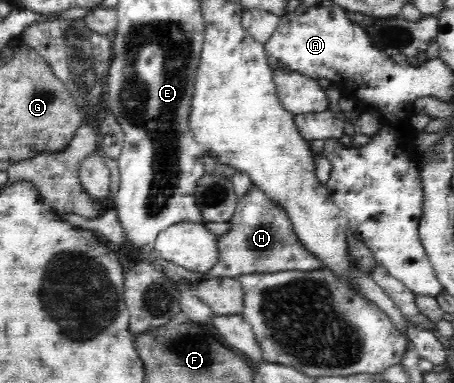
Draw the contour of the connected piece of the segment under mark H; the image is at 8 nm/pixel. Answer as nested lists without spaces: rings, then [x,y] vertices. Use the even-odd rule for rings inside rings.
[[[252,186],[248,194],[237,201],[237,209],[229,221],[230,230],[226,235],[218,238],[218,249],[220,249],[219,260],[213,265],[209,272],[209,278],[236,278],[237,276],[248,276],[249,274],[276,274],[284,271],[315,271],[323,269],[323,263],[316,256],[311,255],[297,239],[295,231],[287,211],[278,204],[272,202],[264,191]]]

